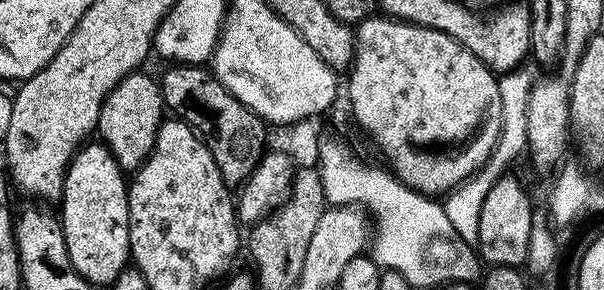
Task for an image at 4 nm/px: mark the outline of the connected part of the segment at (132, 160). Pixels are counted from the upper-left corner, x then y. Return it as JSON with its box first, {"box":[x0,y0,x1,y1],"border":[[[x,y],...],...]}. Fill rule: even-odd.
{"box":[96,70,167,170],"border":[[[138,70],[125,76],[109,91],[97,119],[96,135],[100,143],[111,150],[115,162],[122,170],[136,170],[148,158],[167,112],[165,99],[161,97],[160,83],[143,73]]]}

